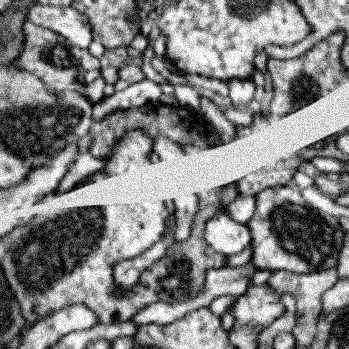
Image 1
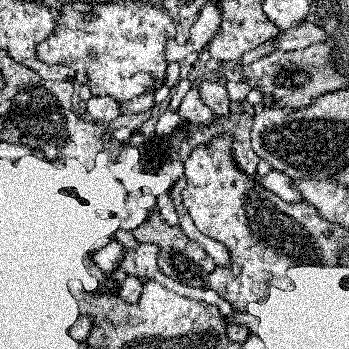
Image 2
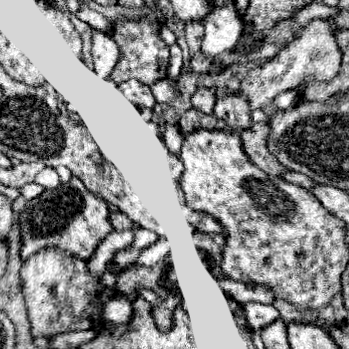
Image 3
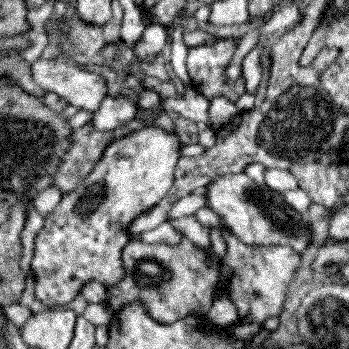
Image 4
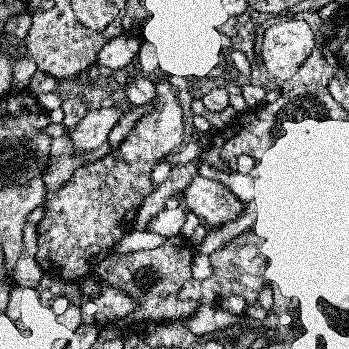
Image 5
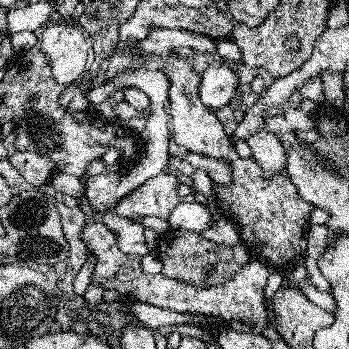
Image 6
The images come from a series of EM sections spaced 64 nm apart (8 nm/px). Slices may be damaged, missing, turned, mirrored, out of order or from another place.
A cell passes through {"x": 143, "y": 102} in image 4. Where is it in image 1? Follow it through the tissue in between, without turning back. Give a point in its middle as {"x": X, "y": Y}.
{"x": 144, "y": 93}

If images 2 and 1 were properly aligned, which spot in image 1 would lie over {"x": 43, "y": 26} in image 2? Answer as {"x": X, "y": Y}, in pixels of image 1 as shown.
{"x": 292, "y": 2}

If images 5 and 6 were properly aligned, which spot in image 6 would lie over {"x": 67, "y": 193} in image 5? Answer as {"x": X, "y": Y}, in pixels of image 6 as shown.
{"x": 276, "y": 188}

